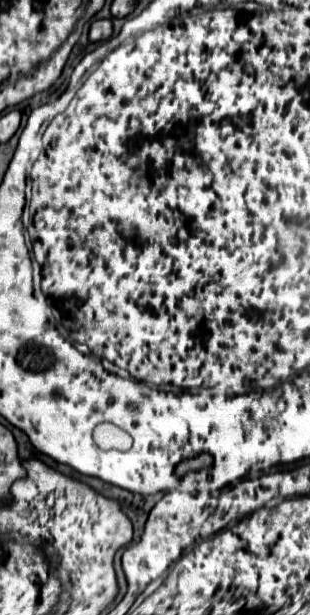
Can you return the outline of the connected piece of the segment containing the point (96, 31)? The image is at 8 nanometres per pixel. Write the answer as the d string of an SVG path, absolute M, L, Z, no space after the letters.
M101 19L101 21L95 21L91 25L91 31L89 31L89 39L95 43L95 41L107 41L113 33L113 23L109 19Z

